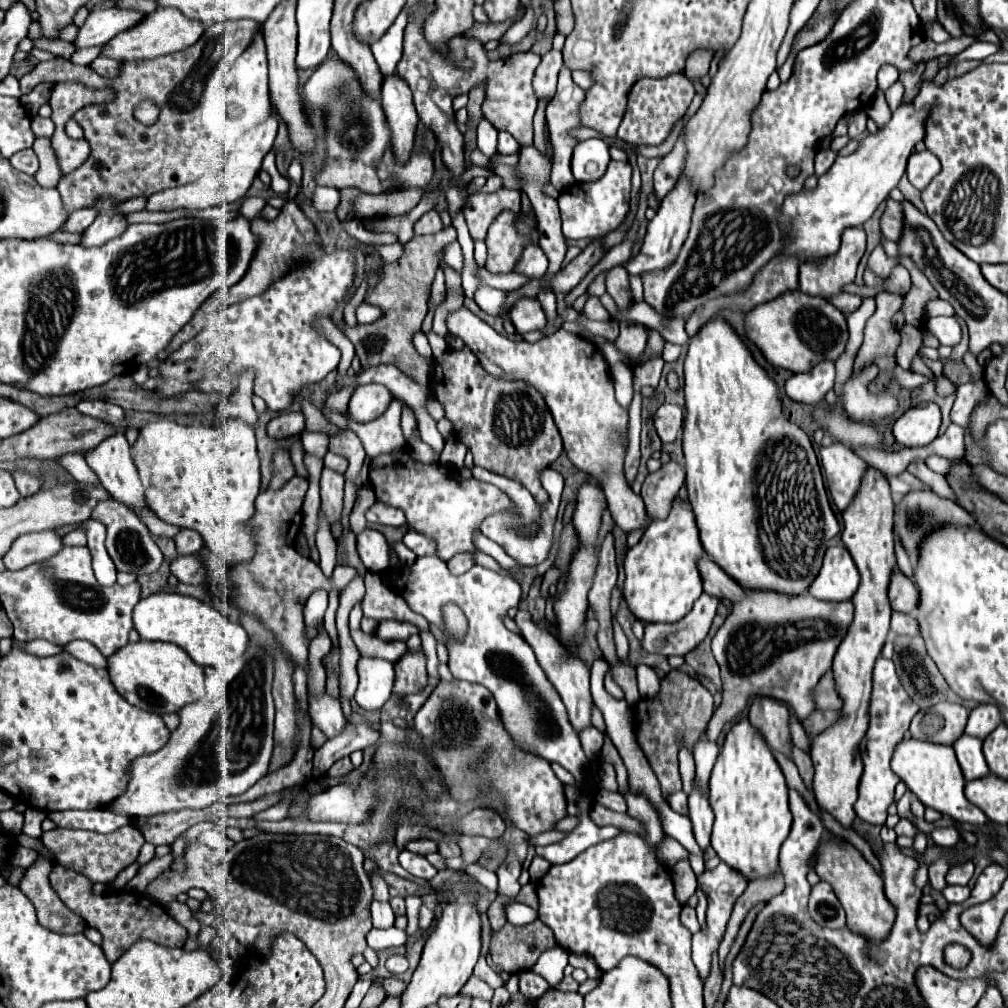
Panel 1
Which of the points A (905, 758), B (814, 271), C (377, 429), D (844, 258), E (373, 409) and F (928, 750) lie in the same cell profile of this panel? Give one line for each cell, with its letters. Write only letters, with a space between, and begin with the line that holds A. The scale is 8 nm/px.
A F
B D
C
E

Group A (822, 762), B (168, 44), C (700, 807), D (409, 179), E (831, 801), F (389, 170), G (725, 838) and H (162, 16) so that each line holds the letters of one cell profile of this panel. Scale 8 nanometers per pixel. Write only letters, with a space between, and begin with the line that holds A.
A E
B H
C
D F
G

